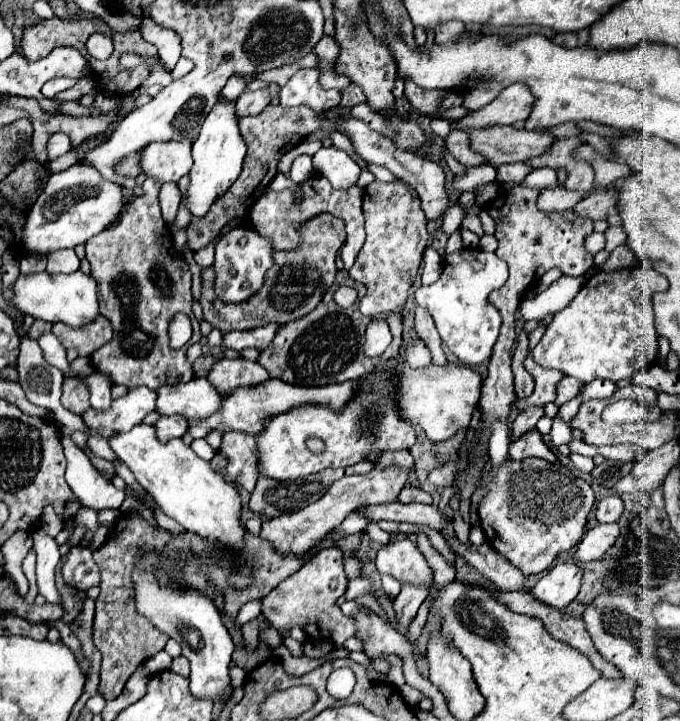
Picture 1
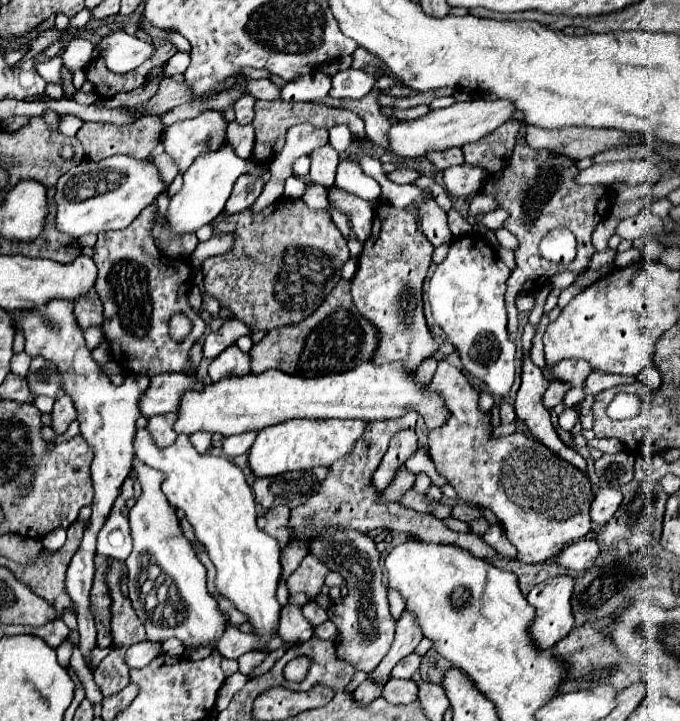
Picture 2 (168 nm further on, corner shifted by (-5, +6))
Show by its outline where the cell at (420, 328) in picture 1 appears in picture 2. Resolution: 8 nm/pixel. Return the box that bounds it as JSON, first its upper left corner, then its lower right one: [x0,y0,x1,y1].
[429,360,593,564]

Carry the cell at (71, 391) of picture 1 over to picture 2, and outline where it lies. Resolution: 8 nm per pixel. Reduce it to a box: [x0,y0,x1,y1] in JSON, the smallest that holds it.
[51,394,77,434]

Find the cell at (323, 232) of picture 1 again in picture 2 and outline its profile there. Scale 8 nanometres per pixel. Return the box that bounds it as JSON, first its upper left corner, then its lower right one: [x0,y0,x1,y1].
[201,196,349,330]

